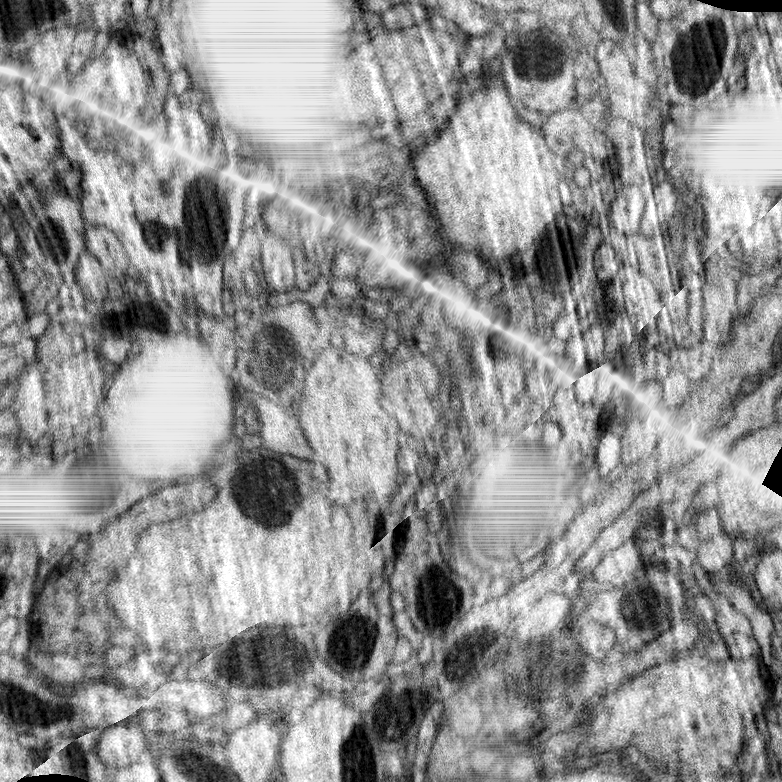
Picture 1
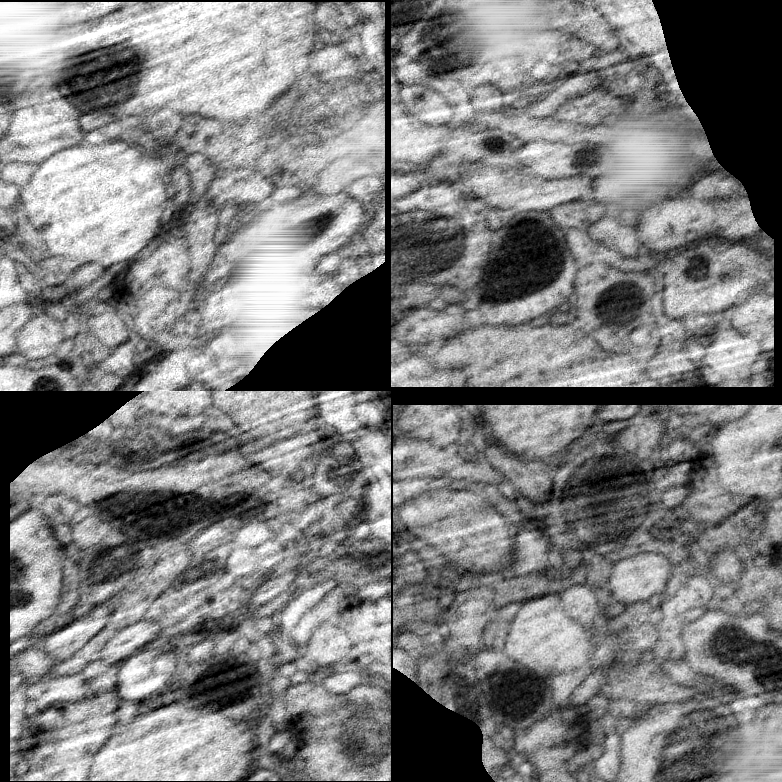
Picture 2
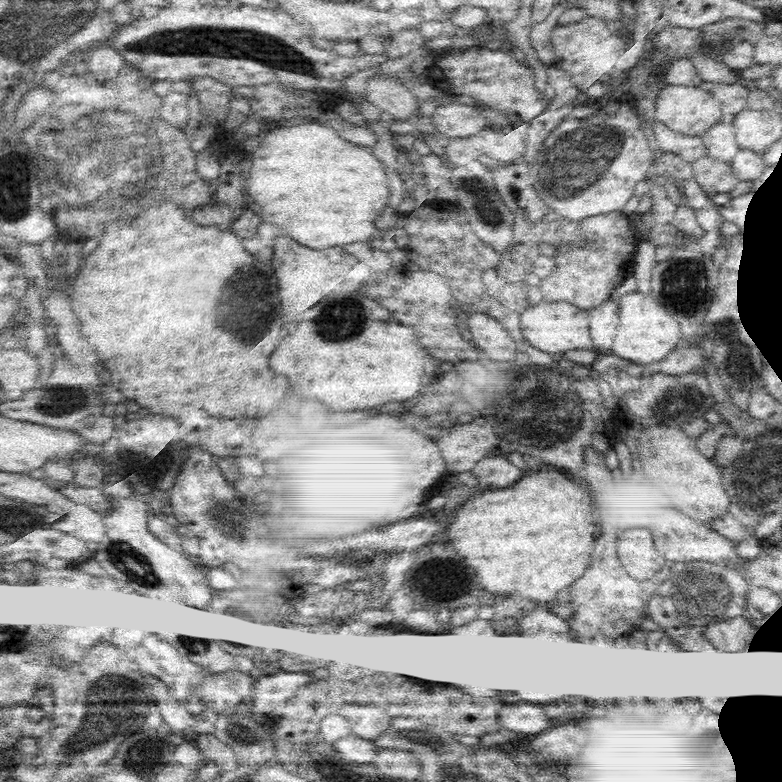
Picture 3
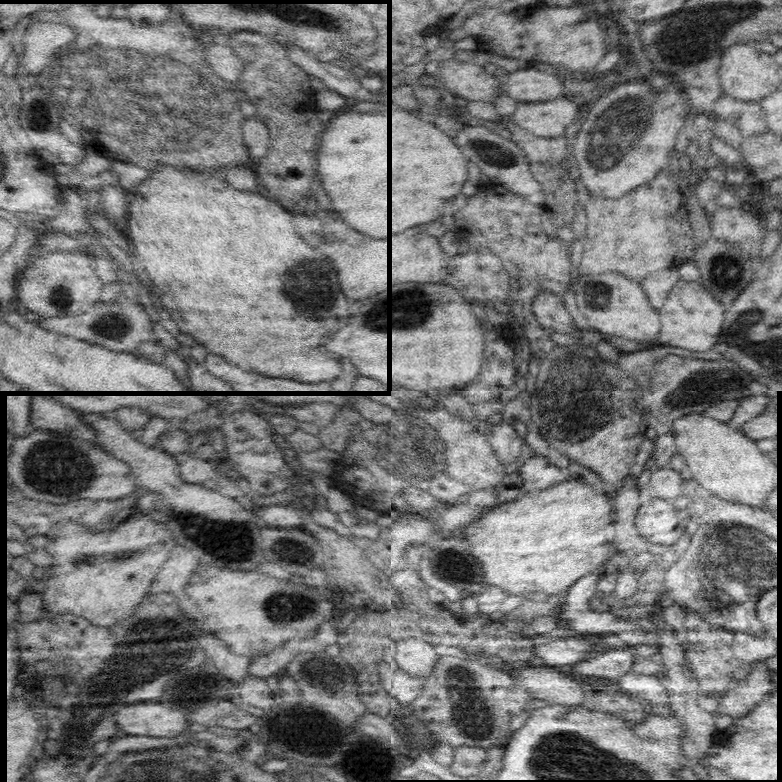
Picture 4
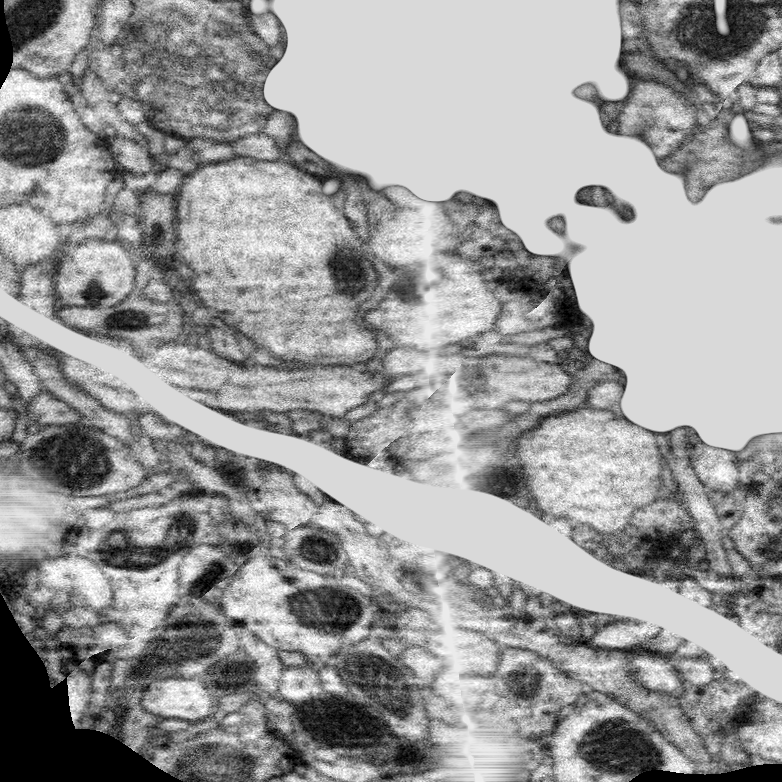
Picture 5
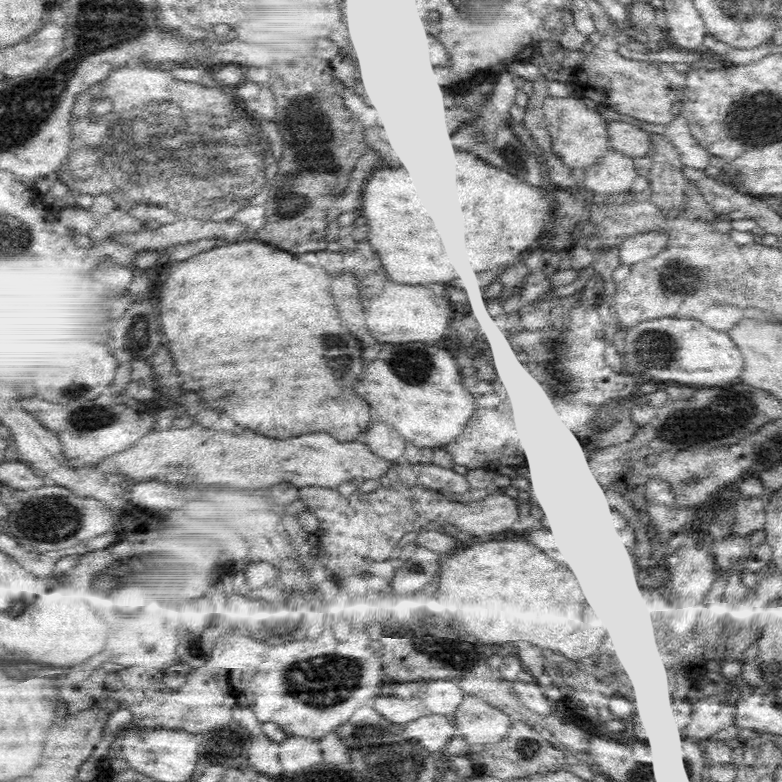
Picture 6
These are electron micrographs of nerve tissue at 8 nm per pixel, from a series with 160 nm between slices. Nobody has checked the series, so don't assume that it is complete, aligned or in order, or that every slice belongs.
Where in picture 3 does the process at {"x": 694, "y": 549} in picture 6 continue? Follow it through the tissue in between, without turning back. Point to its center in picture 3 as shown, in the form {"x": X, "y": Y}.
{"x": 638, "y": 556}

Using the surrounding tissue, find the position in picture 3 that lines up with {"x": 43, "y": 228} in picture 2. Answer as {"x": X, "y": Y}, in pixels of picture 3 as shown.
{"x": 377, "y": 197}

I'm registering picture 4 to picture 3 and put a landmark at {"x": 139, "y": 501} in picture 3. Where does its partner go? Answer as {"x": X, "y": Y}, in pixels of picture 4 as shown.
{"x": 182, "y": 451}

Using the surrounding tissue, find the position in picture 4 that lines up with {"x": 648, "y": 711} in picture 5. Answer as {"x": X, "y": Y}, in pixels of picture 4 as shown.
{"x": 603, "y": 731}

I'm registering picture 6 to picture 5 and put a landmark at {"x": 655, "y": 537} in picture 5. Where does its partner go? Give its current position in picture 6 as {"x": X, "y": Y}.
{"x": 670, "y": 653}

